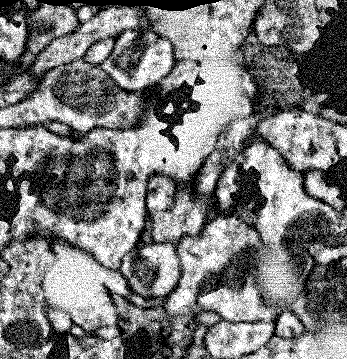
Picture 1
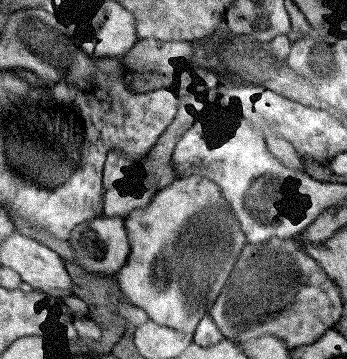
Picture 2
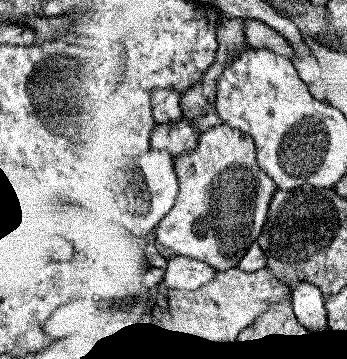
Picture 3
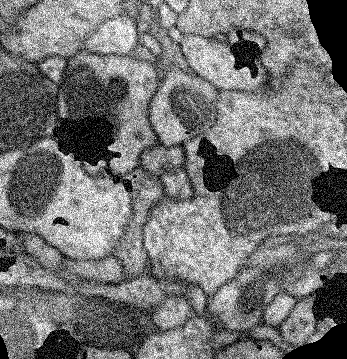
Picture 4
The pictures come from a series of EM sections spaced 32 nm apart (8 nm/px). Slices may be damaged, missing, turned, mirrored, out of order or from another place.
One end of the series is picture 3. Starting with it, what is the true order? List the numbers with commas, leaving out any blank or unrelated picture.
3, 4, 2, 1

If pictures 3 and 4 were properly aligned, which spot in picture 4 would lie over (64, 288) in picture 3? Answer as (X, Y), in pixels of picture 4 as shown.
(214, 0)

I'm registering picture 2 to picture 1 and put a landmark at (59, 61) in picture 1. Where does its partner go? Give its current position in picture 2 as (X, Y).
(21, 5)

